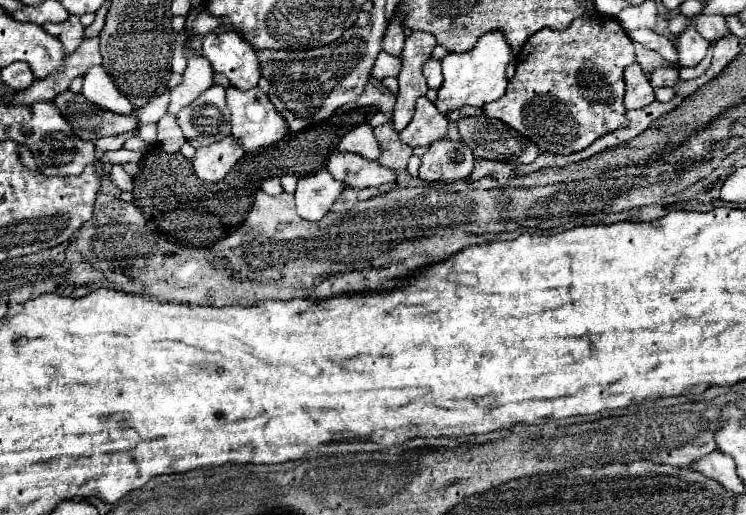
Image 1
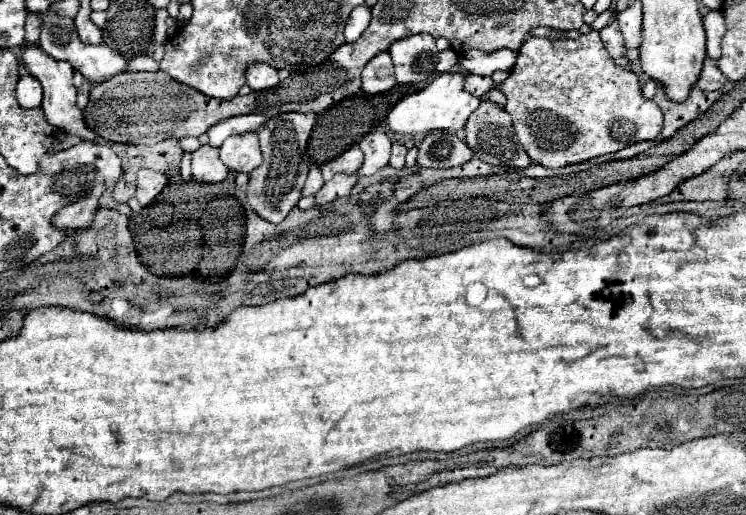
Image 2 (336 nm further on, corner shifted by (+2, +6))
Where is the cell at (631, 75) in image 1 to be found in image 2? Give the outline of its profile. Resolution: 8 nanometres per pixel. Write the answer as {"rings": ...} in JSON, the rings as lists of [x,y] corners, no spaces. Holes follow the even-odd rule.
{"rings":[[[612,18],[610,26],[606,26],[606,28],[600,30],[600,36],[602,36],[602,42],[604,42],[610,58],[614,60],[614,64],[618,64],[618,66],[622,66],[626,70],[632,70],[630,60],[626,58],[628,48],[624,44],[624,36],[622,36],[622,32],[620,32],[620,28],[618,28],[618,24],[616,24],[614,18]]]}

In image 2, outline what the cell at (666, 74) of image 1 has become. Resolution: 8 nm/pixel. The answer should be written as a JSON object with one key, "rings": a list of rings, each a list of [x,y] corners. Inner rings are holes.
{"rings":[[[706,58],[702,64],[702,72],[698,76],[698,82],[694,86],[700,90],[720,90],[724,84],[726,84],[726,78],[720,72],[720,68],[716,66],[716,60]]]}

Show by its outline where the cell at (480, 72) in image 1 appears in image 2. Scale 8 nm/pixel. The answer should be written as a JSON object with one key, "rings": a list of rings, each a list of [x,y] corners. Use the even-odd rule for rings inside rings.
{"rings":[[[446,72],[436,76],[420,92],[404,96],[388,114],[388,126],[400,134],[428,134],[432,130],[462,130],[468,116],[478,108],[480,98],[464,90],[466,76],[462,72]]]}

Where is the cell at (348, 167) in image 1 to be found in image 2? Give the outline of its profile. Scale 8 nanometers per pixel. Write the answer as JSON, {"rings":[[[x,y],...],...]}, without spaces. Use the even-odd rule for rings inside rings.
{"rings":[[[336,174],[332,180],[324,182],[320,192],[316,192],[316,202],[318,204],[328,204],[340,198],[348,198],[352,186],[358,182],[356,174]]]}

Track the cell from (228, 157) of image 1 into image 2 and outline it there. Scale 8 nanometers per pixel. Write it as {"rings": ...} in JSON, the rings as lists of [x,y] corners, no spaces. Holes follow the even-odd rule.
{"rings":[[[208,144],[192,152],[192,178],[198,182],[222,182],[228,176],[228,168],[218,156],[218,148]]]}

